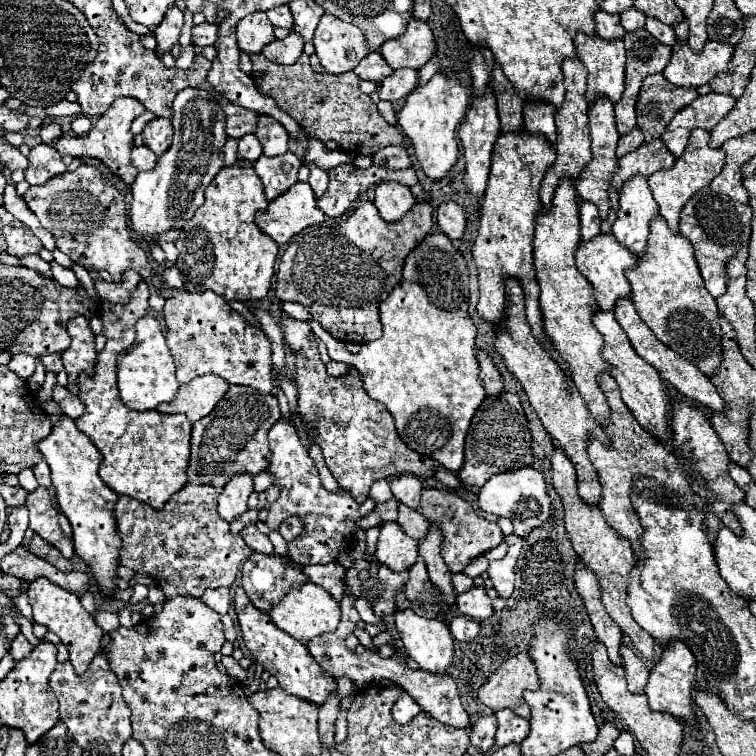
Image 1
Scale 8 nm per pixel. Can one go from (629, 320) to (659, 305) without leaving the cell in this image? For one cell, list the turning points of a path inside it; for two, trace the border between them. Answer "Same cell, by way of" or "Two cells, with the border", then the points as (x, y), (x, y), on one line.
Two cells, with the border (631, 298), (638, 311), (638, 316), (642, 318), (648, 325), (648, 328), (660, 339), (660, 342), (663, 342), (668, 348), (675, 350), (681, 356)

